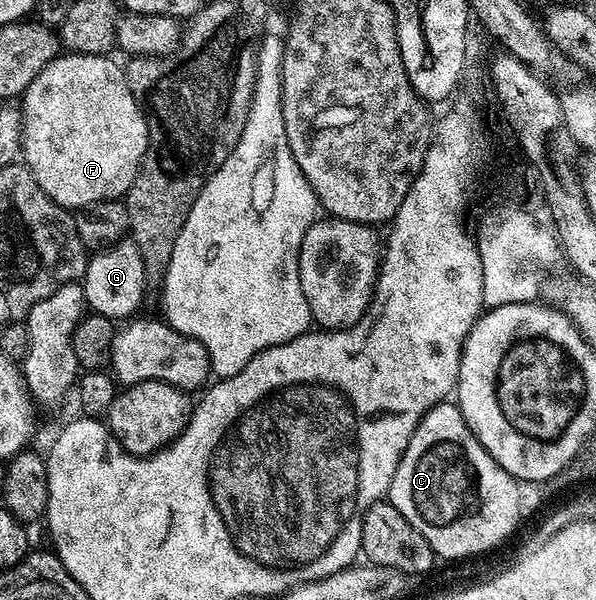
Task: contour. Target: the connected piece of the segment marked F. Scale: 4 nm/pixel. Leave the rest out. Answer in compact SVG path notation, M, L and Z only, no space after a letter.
M82 52L59 54L34 78L31 86L27 86L27 90L23 94L23 99L20 101L20 103L22 102L19 119L21 122L23 163L25 167L31 170L35 182L39 182L43 194L47 194L47 198L54 200L61 208L80 210L91 206L95 202L115 200L124 197L131 186L131 182L135 182L135 174L141 168L145 151L149 145L149 121L146 113L143 111L142 105L141 108L137 105L140 104L138 97L133 96L131 90L127 90L124 67L120 63L116 64L115 61L109 59L113 58L110 58L108 55L92 56L91 54L83 54Z

